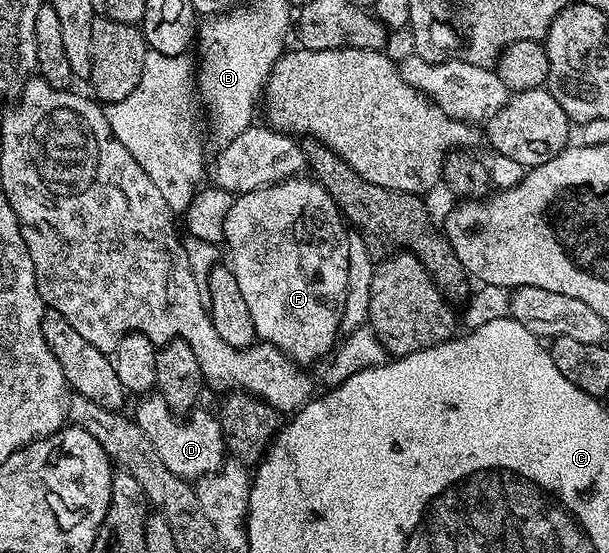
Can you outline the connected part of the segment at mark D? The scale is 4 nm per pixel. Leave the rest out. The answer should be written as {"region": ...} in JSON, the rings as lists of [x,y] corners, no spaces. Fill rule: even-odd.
{"region":[[[147,394],[133,411],[133,418],[145,430],[145,438],[153,442],[153,450],[161,457],[161,462],[169,466],[173,474],[182,480],[194,482],[210,472],[216,472],[228,459],[227,442],[223,438],[223,428],[219,425],[219,417],[214,411],[192,411],[180,418],[169,410],[165,398],[158,394]]]}

